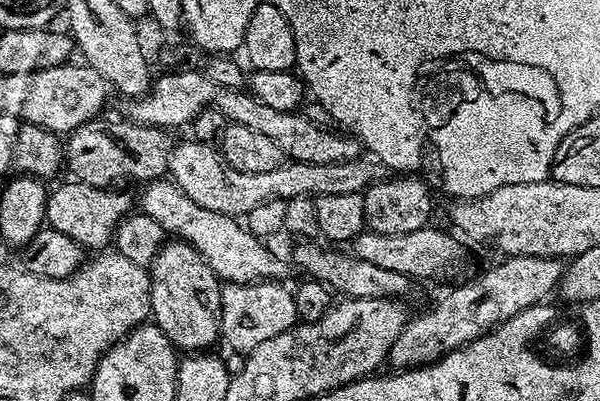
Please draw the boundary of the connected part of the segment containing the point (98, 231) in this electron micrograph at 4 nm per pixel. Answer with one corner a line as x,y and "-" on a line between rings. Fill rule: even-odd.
67,181
61,187
52,187
48,196
47,226
64,233
85,249
104,249
113,242
116,224
133,210
134,203
116,189
91,187
79,181

